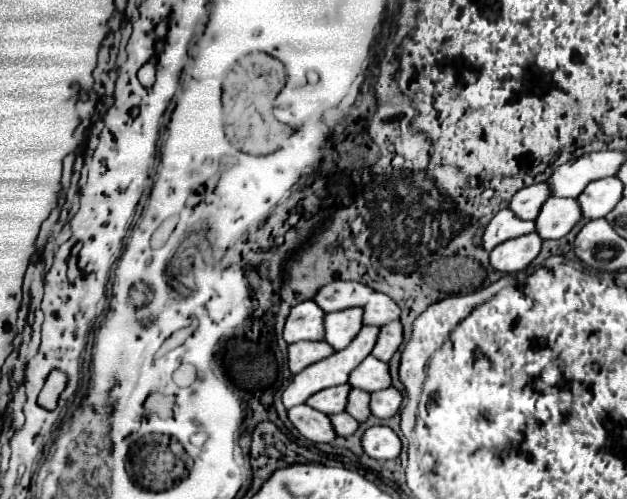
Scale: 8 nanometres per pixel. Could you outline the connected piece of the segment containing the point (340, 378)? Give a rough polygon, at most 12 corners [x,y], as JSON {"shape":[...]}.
{"shape":[[361,327],[335,355],[293,375],[283,391],[291,409],[315,391],[347,383],[371,353],[379,327]]}

